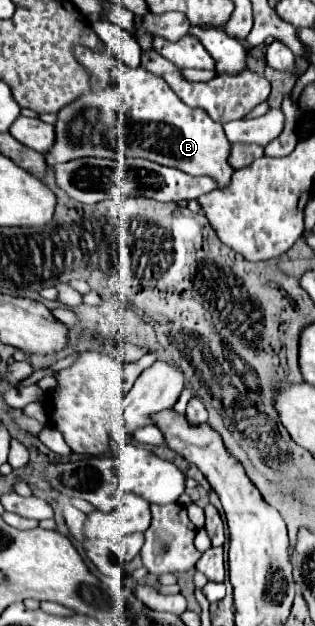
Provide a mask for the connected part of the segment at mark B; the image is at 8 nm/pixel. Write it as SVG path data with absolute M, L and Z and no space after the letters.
M74 45L72 53L92 75L92 91L58 111L54 125L56 141L50 151L44 153L46 165L96 157L96 147L112 147L124 157L142 157L166 167L176 167L188 175L212 175L220 187L230 183L234 173L234 169L228 167L230 141L222 125L212 121L206 111L184 105L164 79L142 67L120 69L120 59L110 65L110 53L98 53L84 45Z

